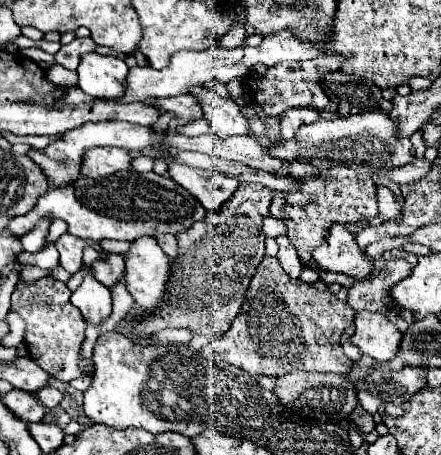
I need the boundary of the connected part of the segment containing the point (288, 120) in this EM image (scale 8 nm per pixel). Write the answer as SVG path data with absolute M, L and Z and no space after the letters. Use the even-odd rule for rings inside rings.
M300 107L300 109L288 109L280 115L280 133L282 133L282 139L294 139L294 131L300 127L300 125L306 125L308 121L316 121L320 115L316 109L306 109L306 107Z

